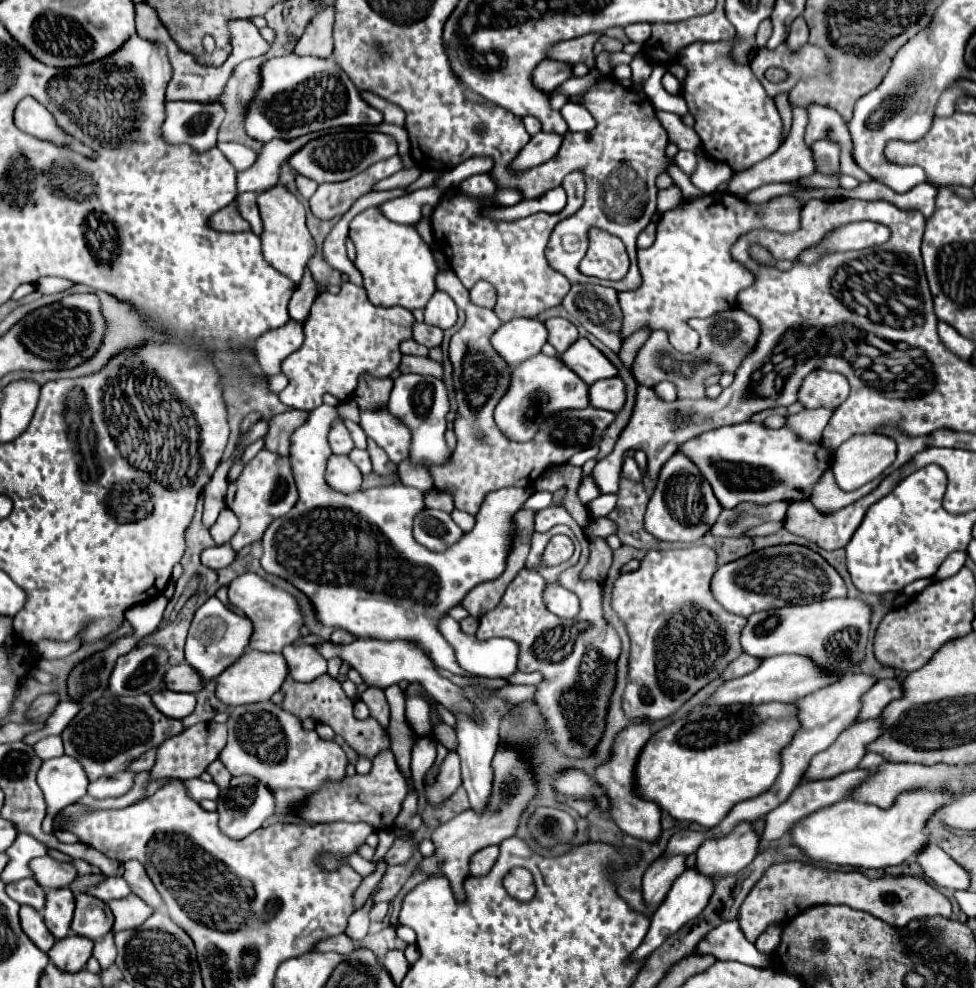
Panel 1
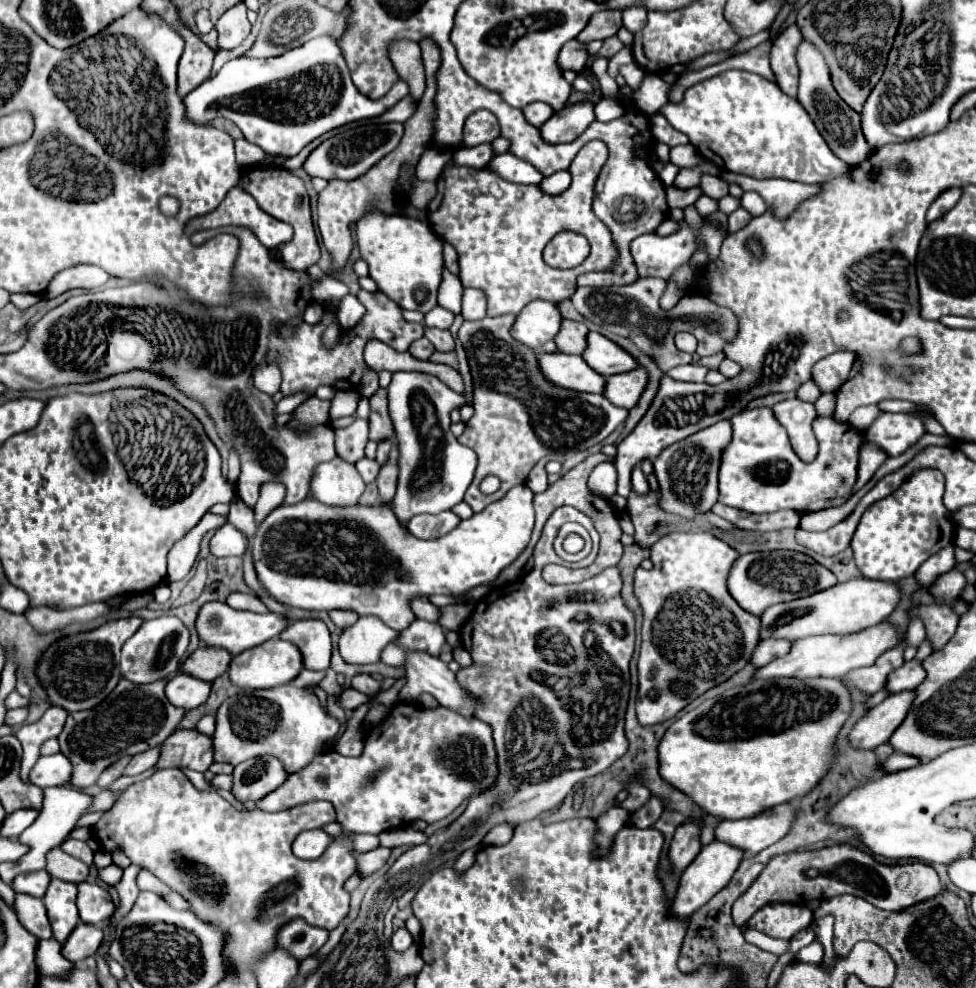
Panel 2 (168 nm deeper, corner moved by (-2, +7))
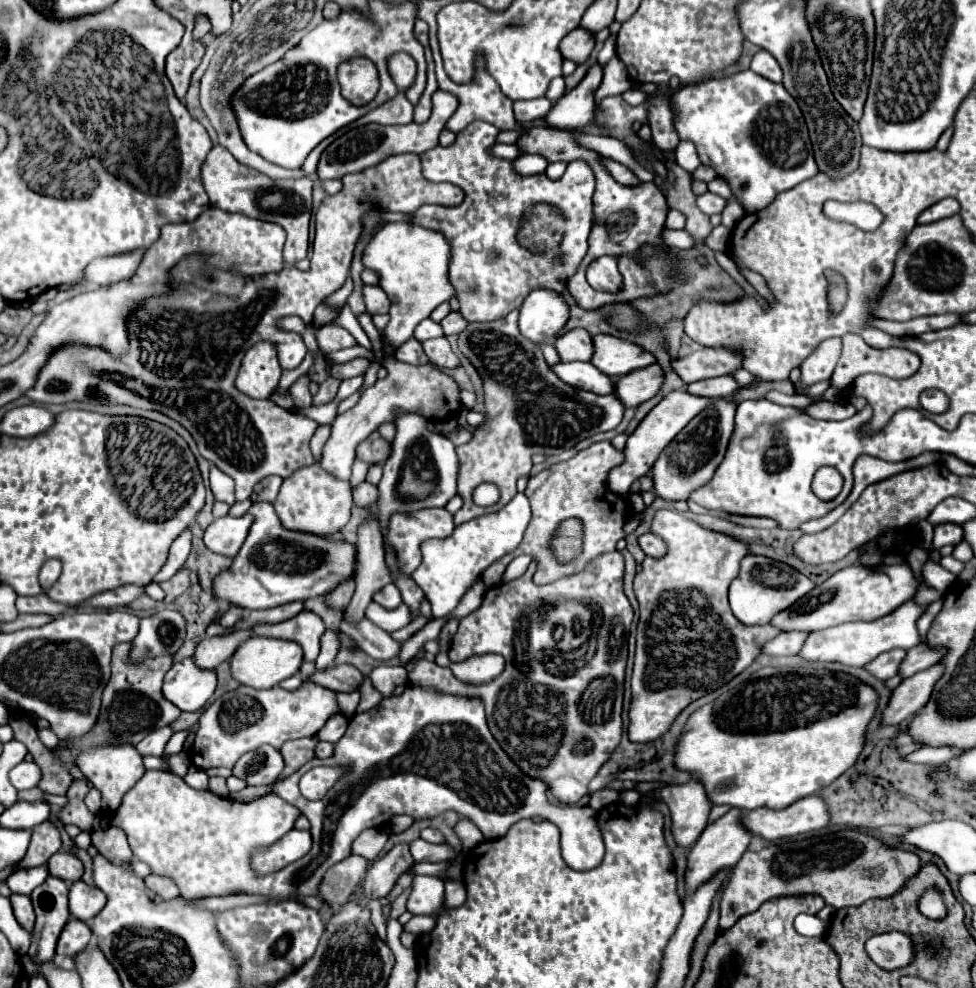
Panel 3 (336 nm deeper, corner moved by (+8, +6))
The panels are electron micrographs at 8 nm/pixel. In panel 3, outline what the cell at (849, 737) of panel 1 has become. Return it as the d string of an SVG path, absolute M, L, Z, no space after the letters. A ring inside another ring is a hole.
M931 666L921 674L905 678L891 694L889 704L881 716L881 726L899 726L903 720L913 716L927 704L933 684L941 678L941 666Z

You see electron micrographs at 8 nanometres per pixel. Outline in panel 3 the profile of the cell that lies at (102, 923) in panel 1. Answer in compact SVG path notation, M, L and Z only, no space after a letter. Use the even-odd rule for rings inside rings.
M83 880L73 882L69 888L69 910L77 920L89 922L105 906L105 902L105 894L99 888L85 884Z

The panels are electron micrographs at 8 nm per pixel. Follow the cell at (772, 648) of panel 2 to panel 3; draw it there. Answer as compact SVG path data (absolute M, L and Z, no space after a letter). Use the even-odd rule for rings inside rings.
M781 632L773 640L765 642L761 652L767 656L791 656L801 650L805 638L807 638L807 634L803 634L803 632Z

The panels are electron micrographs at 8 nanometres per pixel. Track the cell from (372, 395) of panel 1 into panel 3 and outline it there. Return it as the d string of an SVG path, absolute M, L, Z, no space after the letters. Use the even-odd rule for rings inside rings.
M373 432L367 440L363 440L357 448L357 458L375 464L375 462L383 462L389 456L389 444L381 438L379 432Z

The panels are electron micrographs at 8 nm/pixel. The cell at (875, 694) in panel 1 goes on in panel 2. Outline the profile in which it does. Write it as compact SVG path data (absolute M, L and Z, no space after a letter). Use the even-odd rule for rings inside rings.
M911 659L911 661L905 661L905 665L901 669L893 671L889 675L889 681L885 687L891 693L901 693L907 689L917 689L917 685L921 685L923 679L925 679L925 669L923 669L921 661Z

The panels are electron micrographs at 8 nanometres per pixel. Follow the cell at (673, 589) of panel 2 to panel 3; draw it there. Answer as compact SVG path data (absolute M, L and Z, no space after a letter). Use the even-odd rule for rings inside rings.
M659 510L655 514L655 520L651 524L651 532L657 534L665 544L667 544L667 552L665 556L661 558L653 558L653 556L645 556L643 564L641 564L641 572L637 572L635 580L633 580L633 586L635 586L635 594L637 594L637 600L639 600L639 610L641 610L641 616L639 616L639 624L637 624L637 648L635 648L635 666L633 666L633 680L631 680L631 688L633 688L633 700L631 700L631 708L629 708L629 740L631 742L651 742L655 738L659 738L661 734L665 734L671 726L671 722L675 720L675 716L693 700L701 698L703 694L711 692L711 690L717 690L719 686L727 684L733 676L737 676L739 672L743 672L761 652L761 646L769 640L769 638L775 638L781 630L765 624L765 626L745 626L741 624L733 614L731 614L731 608L729 608L729 602L727 602L727 588L731 584L731 580L739 574L739 562L743 556L747 556L747 546L739 540L733 540L731 536L725 536L725 534L717 534L717 532L711 532L711 530L705 530L701 528L699 524L683 518L679 512L673 512L673 510Z

